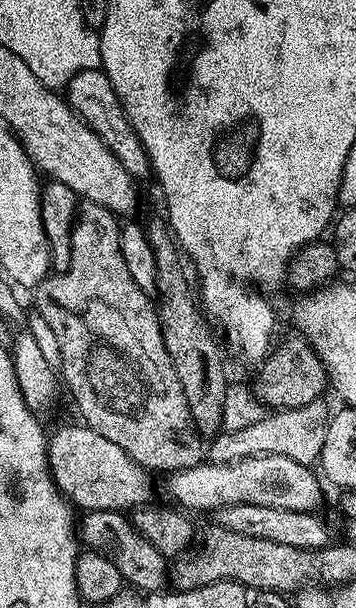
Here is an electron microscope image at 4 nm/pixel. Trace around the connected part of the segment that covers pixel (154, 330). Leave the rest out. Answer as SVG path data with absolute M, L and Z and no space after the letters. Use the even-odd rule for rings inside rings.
M82 203L69 234L69 269L64 274L46 276L32 293L32 296L34 295L33 304L37 307L42 322L53 331L53 340L57 343L58 354L61 355L59 368L63 373L64 387L65 384L69 387L69 392L73 395L73 400L77 403L82 418L85 419L82 421L88 428L95 430L95 434L101 434L103 438L115 442L115 446L119 446L136 464L142 464L147 470L152 470L154 473L156 473L155 471L167 472L167 474L179 473L186 468L195 467L202 463L203 444L201 448L201 443L203 443L203 440L198 435L197 429L193 427L191 411L188 409L187 398L184 397L183 386L179 382L175 366L172 365L171 358L168 356L167 348L164 345L158 305L152 299L149 301L150 293L146 289L135 286L135 278L131 278L131 273L127 271L127 262L123 262L123 250L119 250L120 233L121 224L111 210L107 210L98 204Z

